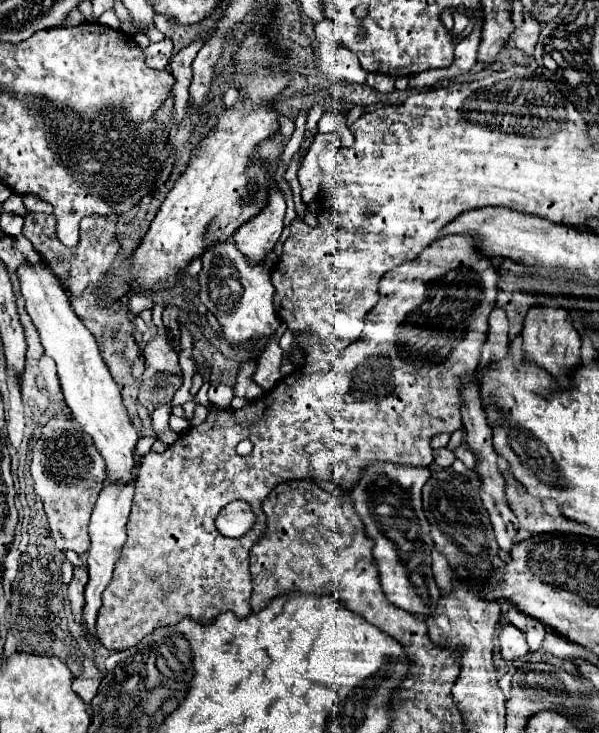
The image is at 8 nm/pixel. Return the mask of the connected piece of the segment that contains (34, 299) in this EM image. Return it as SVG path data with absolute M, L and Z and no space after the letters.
M42 259L38 265L32 265L28 261L22 263L18 267L18 279L22 285L22 297L26 301L26 311L40 333L44 353L56 361L58 379L62 383L64 399L72 411L72 417L88 435L92 435L98 451L102 451L108 479L128 481L134 467L132 449L140 437L128 419L118 385L112 379L106 363L102 361L96 339L74 313L70 299L60 281L56 281L56 275L52 273L48 261Z

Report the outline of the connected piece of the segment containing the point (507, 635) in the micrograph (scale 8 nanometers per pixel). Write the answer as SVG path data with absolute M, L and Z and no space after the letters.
M504 625L500 631L500 651L504 659L520 659L526 653L530 653L528 643L526 643L526 635L514 627L514 625Z

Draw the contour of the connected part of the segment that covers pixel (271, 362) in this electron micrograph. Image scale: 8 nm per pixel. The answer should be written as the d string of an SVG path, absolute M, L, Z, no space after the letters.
M281 323L279 328L266 343L264 351L257 360L257 369L253 379L266 392L276 387L282 378L280 366L283 352L279 347L279 340L286 329L286 323Z

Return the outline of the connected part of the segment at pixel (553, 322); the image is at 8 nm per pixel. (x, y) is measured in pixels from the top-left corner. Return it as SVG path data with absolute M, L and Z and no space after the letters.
M548 297L548 305L534 305L528 309L522 329L524 339L524 355L540 363L540 367L548 369L556 375L558 383L568 385L568 371L580 363L580 335L570 321L570 311L556 307L554 297Z

